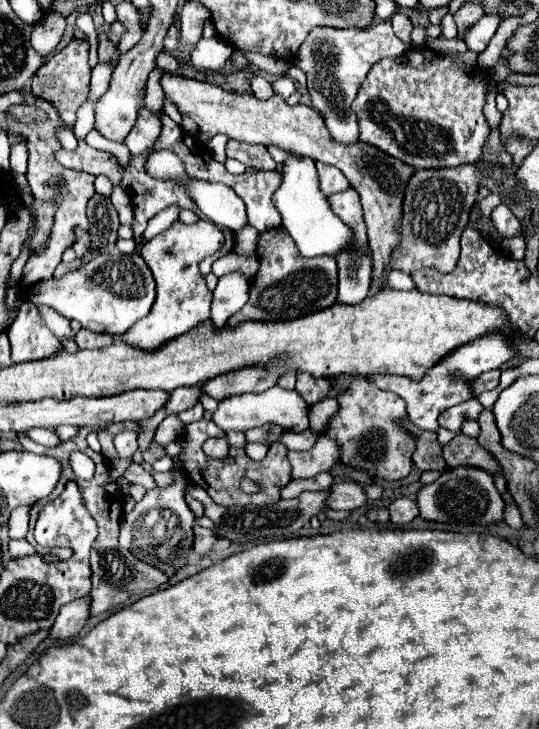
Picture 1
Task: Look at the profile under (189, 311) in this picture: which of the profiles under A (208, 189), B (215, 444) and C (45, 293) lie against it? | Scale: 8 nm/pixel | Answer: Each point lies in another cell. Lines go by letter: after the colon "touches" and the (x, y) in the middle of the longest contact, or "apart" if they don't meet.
A: touches (215, 224)
B: apart
C: touches (155, 292)

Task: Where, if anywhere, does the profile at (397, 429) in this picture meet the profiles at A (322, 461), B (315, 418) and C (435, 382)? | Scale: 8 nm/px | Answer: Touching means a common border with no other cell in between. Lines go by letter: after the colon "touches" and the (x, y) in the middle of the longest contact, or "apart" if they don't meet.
A: touches (336, 443)
B: touches (332, 415)
C: touches (391, 392)

